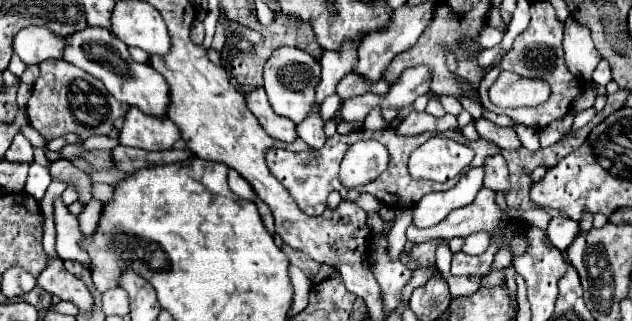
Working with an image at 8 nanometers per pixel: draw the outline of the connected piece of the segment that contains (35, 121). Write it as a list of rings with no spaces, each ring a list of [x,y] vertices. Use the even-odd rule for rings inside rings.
[[[47,59],[41,65],[41,75],[33,85],[33,93],[27,101],[27,119],[33,129],[37,129],[47,141],[63,137],[65,133],[77,133],[79,139],[91,135],[109,135],[115,119],[127,113],[129,105],[119,103],[103,87],[99,79],[73,67],[59,59]]]

